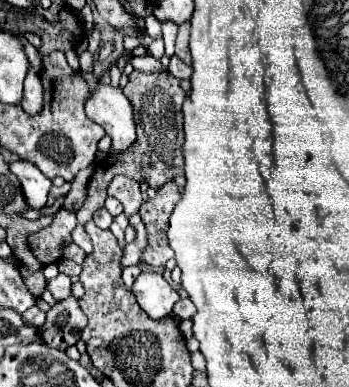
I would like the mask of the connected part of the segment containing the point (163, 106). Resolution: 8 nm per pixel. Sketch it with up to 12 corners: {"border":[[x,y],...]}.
{"border":[[133,70],[123,94],[135,144],[99,164],[73,242],[93,250],[85,222],[115,174],[161,188],[183,174],[185,90],[167,70]]}

